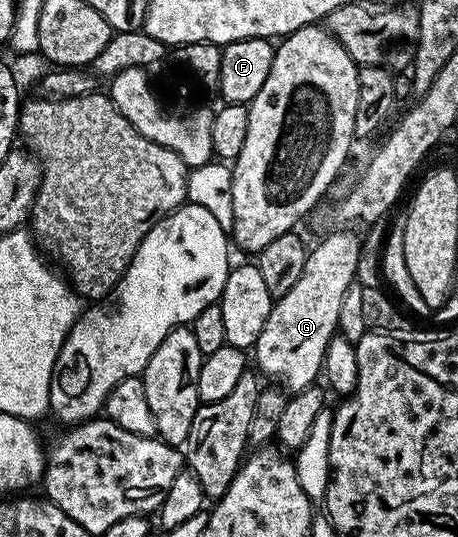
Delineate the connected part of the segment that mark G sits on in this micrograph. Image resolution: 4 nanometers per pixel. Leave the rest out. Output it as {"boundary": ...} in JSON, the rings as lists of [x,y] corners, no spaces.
{"boundary":[[[335,229],[339,230],[310,247],[301,280],[297,280],[285,296],[274,299],[269,320],[265,320],[265,328],[261,328],[253,347],[253,362],[259,365],[258,373],[264,379],[272,378],[276,387],[291,394],[299,394],[316,385],[329,340],[335,337],[339,328],[341,300],[345,300],[345,292],[356,281],[359,238],[351,231],[354,229]]]}

